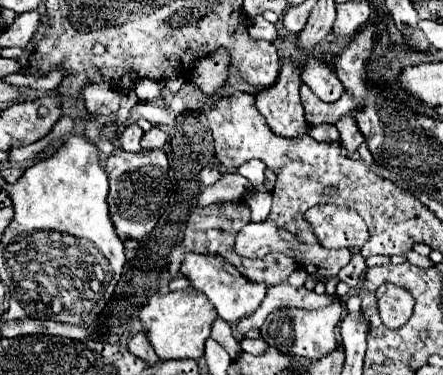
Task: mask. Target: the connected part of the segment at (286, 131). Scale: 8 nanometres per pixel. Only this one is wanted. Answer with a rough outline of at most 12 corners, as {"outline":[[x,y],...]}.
{"outline":[[284,59],[256,109],[280,137],[308,131],[298,95],[300,69]]}

